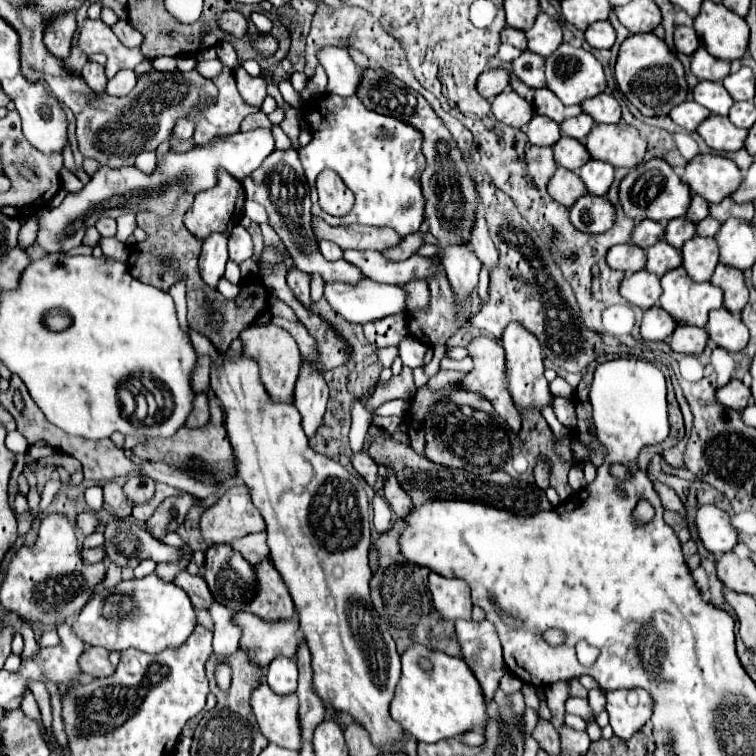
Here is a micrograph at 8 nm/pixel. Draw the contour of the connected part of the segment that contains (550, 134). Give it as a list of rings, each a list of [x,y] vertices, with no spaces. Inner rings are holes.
[[[535,115],[529,121],[525,133],[529,137],[529,143],[531,145],[537,145],[537,147],[551,147],[561,137],[559,123],[555,123],[549,117],[543,117],[543,115]]]

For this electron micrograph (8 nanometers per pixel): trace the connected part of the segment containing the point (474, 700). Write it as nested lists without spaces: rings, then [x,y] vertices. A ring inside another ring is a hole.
[[[411,645],[403,655],[401,655],[401,661],[403,661],[403,673],[401,673],[401,679],[397,683],[397,689],[395,689],[395,697],[391,701],[391,717],[409,733],[413,735],[417,741],[423,741],[423,743],[435,743],[439,739],[449,739],[449,737],[459,737],[461,733],[469,731],[473,725],[483,725],[487,721],[487,707],[485,707],[485,701],[483,701],[483,695],[481,695],[481,689],[479,689],[479,683],[477,679],[473,677],[471,669],[465,665],[463,659],[459,657],[449,657],[445,655],[443,651],[433,651],[433,649],[427,649],[425,645]],[[421,659],[429,659],[433,667],[431,669],[423,669],[419,665]]]

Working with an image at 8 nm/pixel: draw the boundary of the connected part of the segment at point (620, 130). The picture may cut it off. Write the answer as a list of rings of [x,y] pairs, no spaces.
[[[627,123],[595,125],[585,139],[591,159],[611,163],[613,167],[633,169],[645,155],[647,141]]]

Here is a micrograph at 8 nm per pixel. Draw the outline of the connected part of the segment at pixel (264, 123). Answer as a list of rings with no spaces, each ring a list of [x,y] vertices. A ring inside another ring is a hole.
[[[257,111],[249,117],[245,117],[241,123],[241,131],[251,131],[251,129],[259,129],[259,127],[265,127],[265,129],[273,127],[273,123],[267,119],[267,115],[263,111]]]

